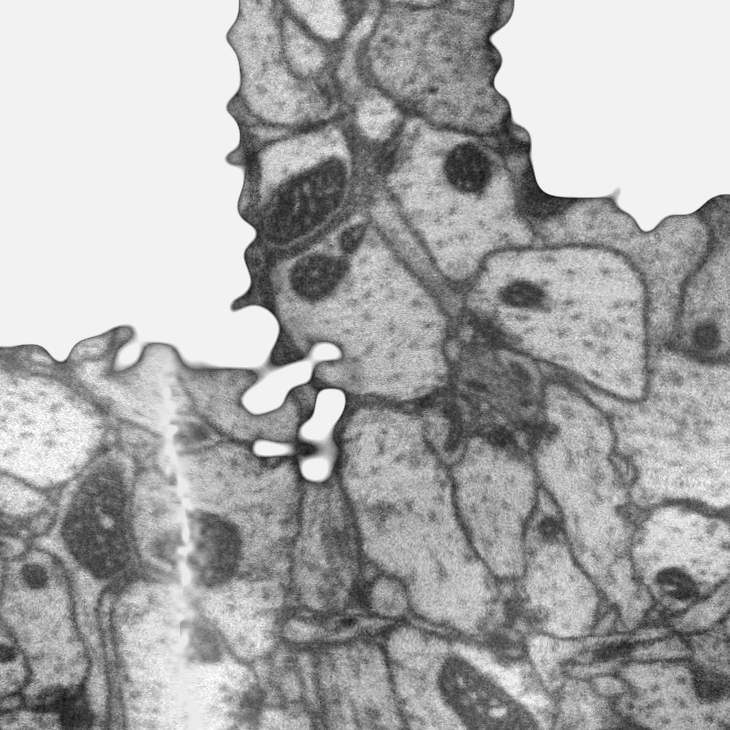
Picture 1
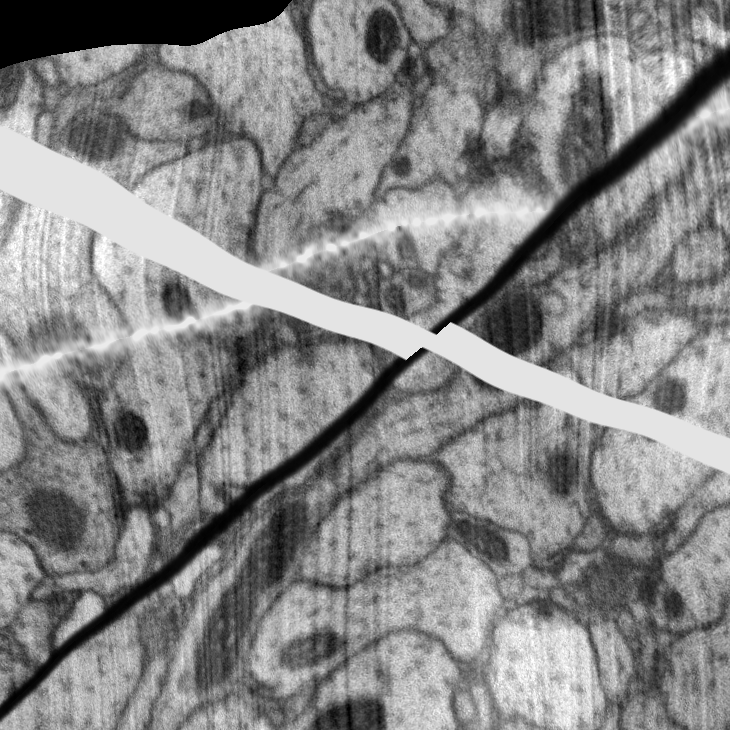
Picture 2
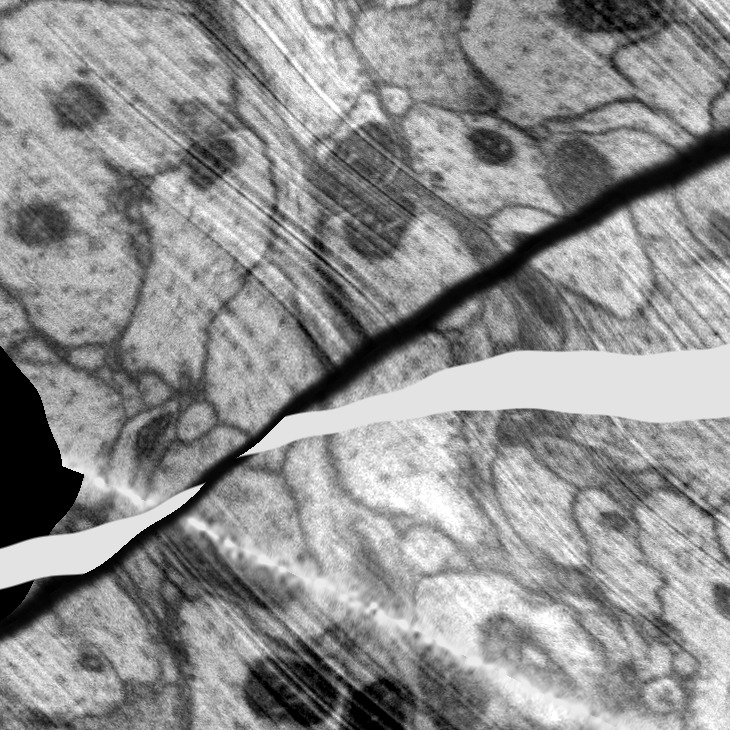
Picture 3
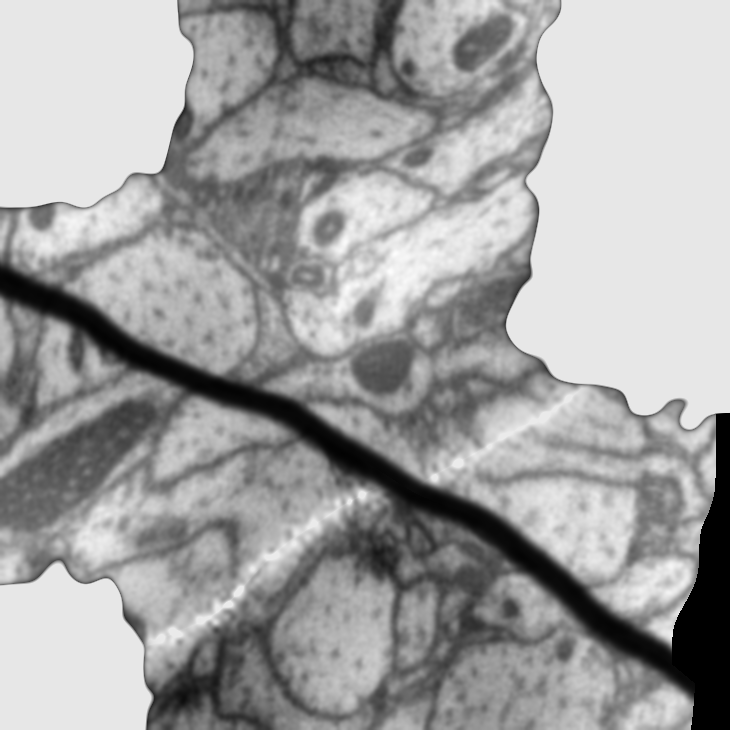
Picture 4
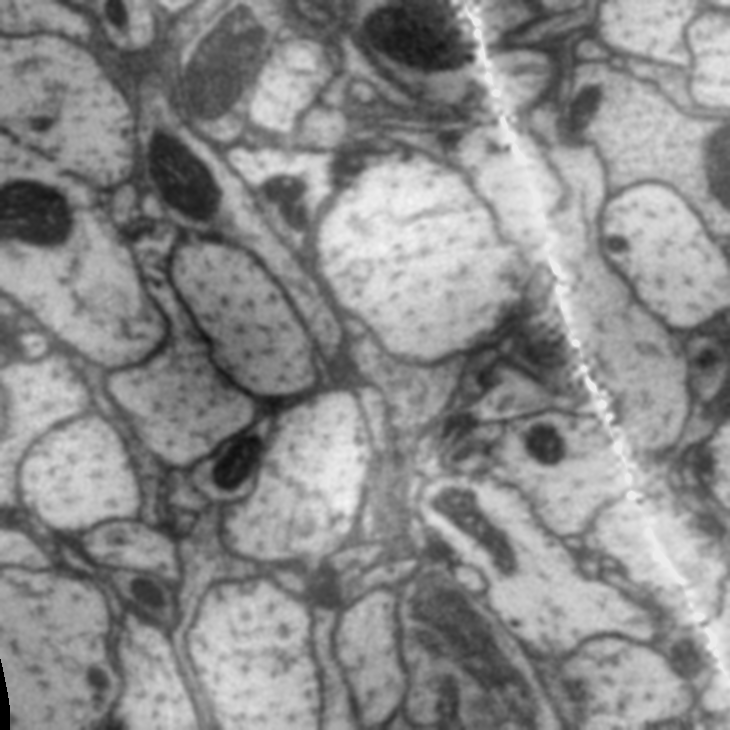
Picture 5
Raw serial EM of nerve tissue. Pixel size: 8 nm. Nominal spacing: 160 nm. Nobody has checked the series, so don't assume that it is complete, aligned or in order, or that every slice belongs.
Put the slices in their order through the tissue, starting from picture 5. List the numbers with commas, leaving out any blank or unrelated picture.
5, 4, 2, 1, 3

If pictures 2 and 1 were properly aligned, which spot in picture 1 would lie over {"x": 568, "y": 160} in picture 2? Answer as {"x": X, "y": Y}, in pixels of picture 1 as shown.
{"x": 481, "y": 685}

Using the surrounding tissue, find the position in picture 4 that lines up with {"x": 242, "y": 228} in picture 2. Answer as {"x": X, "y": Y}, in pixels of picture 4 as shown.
{"x": 227, "y": 121}

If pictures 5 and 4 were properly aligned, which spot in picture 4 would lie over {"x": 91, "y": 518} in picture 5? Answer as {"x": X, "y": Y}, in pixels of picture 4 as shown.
{"x": 386, "y": 627}

